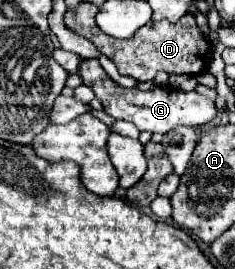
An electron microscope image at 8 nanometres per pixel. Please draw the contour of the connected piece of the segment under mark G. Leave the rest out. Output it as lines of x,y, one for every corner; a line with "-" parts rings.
82,59
78,75
82,77
84,85
88,85
96,99
102,103
104,111
114,117
114,119
122,119
122,121
130,121
134,123
140,131
150,131
150,133
168,133
172,131
176,125
188,125
188,127
198,127
204,125
208,121
212,121
218,113
214,101
190,91
184,93
180,89
172,89
172,87
156,87
150,91
140,91
140,89
126,89
122,85
118,85
114,79
110,79
106,75
106,71
102,69
102,65
98,63
98,59

